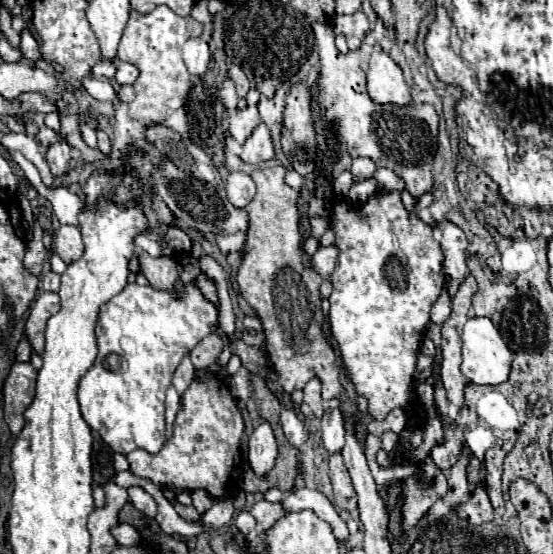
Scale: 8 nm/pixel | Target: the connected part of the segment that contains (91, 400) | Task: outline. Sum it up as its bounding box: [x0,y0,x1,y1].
[77,283,217,455]

